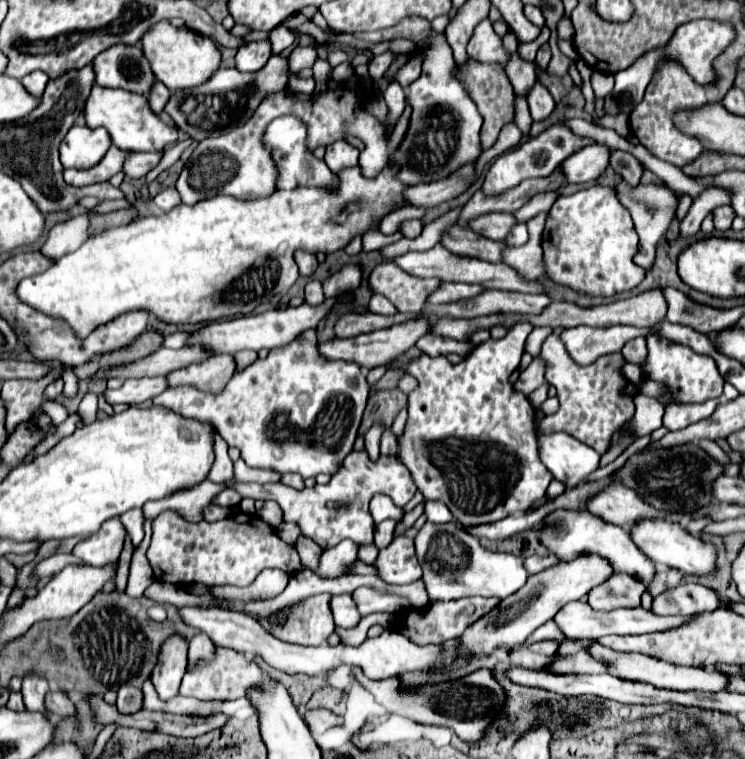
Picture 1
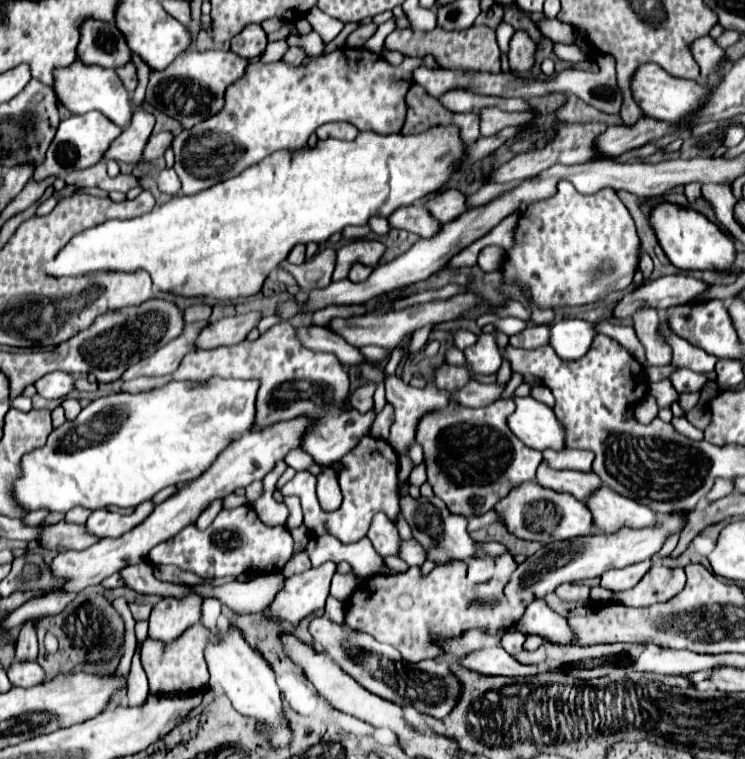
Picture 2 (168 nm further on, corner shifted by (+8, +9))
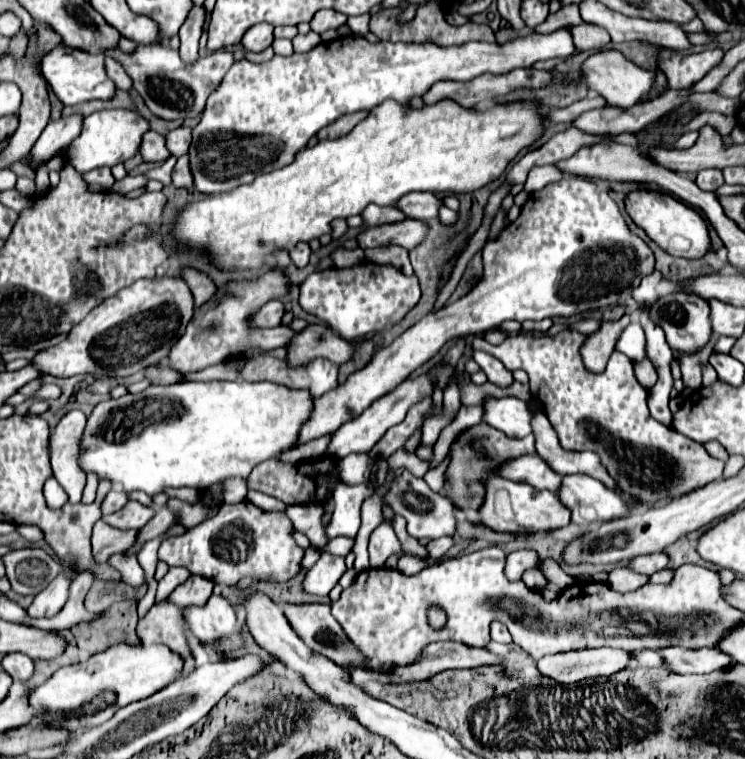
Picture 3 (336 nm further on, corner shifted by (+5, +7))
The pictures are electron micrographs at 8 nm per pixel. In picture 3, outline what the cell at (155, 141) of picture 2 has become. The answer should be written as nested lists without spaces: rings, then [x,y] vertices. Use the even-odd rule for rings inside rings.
[[[178,127],[178,129],[174,129],[166,135],[166,147],[174,157],[188,153],[188,147],[190,147],[190,141],[192,141],[190,131],[192,131],[190,127]]]

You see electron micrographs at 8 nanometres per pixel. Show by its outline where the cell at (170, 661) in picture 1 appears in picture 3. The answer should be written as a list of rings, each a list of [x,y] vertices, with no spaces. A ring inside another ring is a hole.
[[[192,575],[186,583],[178,585],[170,593],[168,601],[178,605],[182,611],[188,609],[188,607],[194,607],[194,605],[204,605],[212,595],[212,587],[214,587],[212,581],[208,581],[204,577],[198,577],[198,575]]]

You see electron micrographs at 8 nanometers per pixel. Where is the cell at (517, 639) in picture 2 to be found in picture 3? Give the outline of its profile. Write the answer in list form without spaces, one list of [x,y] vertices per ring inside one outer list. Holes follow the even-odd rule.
[[[492,623],[490,635],[492,635],[492,639],[498,641],[498,643],[504,643],[504,645],[510,645],[510,643],[512,643],[512,637],[510,637],[508,629],[506,629],[502,623]]]

